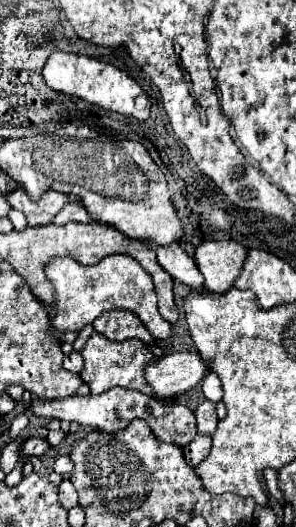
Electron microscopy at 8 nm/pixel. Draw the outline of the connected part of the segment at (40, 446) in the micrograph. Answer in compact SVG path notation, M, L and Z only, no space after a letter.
M38 437L28 439L28 441L24 443L24 447L22 447L22 451L24 451L24 455L26 455L26 457L40 457L40 455L44 455L48 449L50 449L48 441L38 439Z

